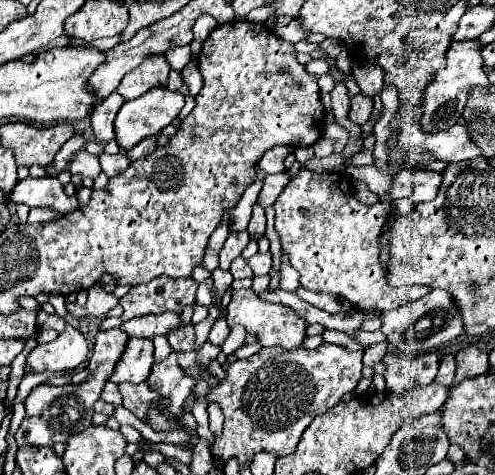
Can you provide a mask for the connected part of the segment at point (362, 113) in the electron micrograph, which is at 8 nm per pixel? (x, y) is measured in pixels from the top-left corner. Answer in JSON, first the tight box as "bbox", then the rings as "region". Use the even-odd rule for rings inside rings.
{"bbox":[350,92,372,124],"region":[[[362,92],[354,94],[350,98],[350,120],[356,122],[356,124],[366,124],[370,120],[370,114],[372,114],[372,100],[368,96],[364,96]]]}

